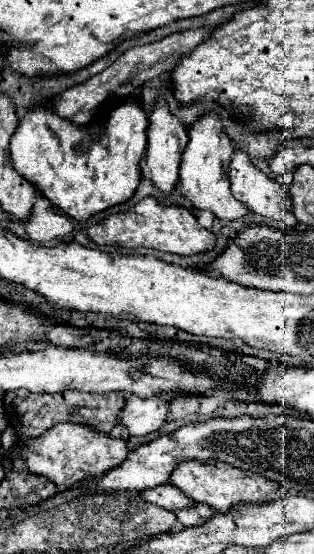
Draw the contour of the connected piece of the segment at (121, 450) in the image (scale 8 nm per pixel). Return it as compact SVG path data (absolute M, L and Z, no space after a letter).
M61 422L49 428L45 434L27 440L25 446L19 448L19 456L25 460L29 472L41 474L57 486L79 486L87 476L97 476L107 472L113 466L119 466L129 454L125 440L109 438L103 432L97 432L89 424L73 424Z

